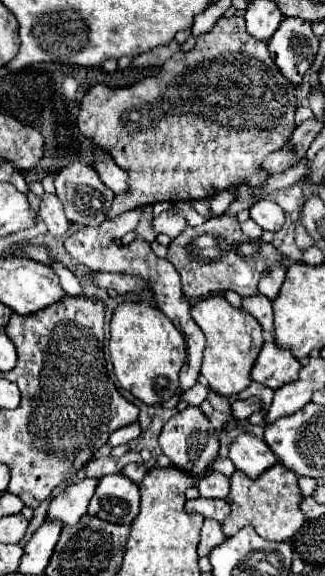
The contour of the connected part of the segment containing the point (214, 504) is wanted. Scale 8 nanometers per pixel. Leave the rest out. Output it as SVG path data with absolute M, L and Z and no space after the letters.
M197 497L197 499L187 501L185 509L187 509L187 513L199 513L203 517L215 519L217 523L223 523L225 517L229 515L229 505L227 505L225 499L203 499L203 497Z

